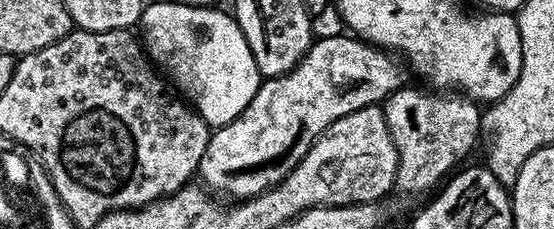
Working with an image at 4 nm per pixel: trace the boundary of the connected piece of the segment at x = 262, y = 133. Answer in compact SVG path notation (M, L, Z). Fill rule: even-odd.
M355 35L313 40L301 61L286 75L261 80L258 91L250 103L230 123L211 130L206 143L206 155L202 155L198 177L209 190L229 193L232 199L247 199L281 185L294 171L294 167L310 151L310 147L338 119L358 111L362 107L380 105L396 89L405 88L403 64L396 65L397 58L387 49L369 45Z

